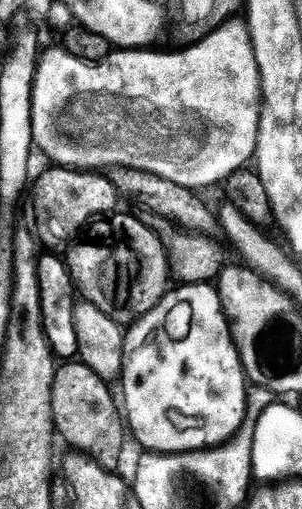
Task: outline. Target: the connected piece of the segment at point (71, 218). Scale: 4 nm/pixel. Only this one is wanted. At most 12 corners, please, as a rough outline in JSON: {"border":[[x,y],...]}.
{"border":[[49,167],[36,180],[48,232],[68,240],[112,206],[99,171]]}

